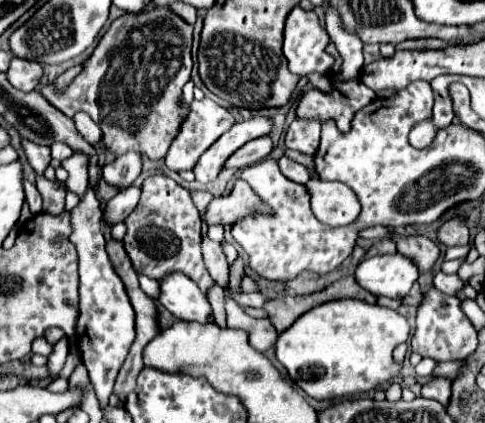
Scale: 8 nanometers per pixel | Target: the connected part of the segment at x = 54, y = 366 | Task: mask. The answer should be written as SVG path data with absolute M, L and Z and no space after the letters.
M63 336L63 338L55 344L55 350L53 350L53 354L49 356L49 362L47 362L49 378L59 376L59 372L61 372L61 368L63 368L63 364L65 364L67 352L69 352L69 344L67 344L67 338Z

